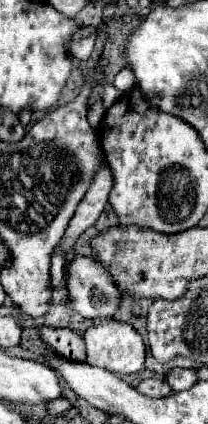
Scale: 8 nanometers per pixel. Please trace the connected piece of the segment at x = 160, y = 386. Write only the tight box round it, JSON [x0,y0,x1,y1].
[138,379,172,397]

